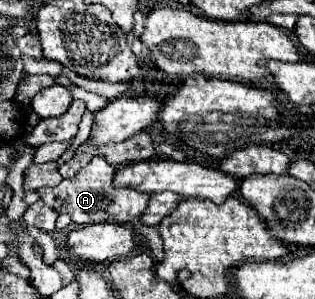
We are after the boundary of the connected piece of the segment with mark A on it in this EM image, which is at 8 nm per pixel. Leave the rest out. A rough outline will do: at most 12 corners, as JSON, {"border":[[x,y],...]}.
{"border":[[94,157],[76,177],[40,189],[78,225],[130,223],[164,259],[156,227],[140,223],[150,193],[112,183],[114,165]]}

